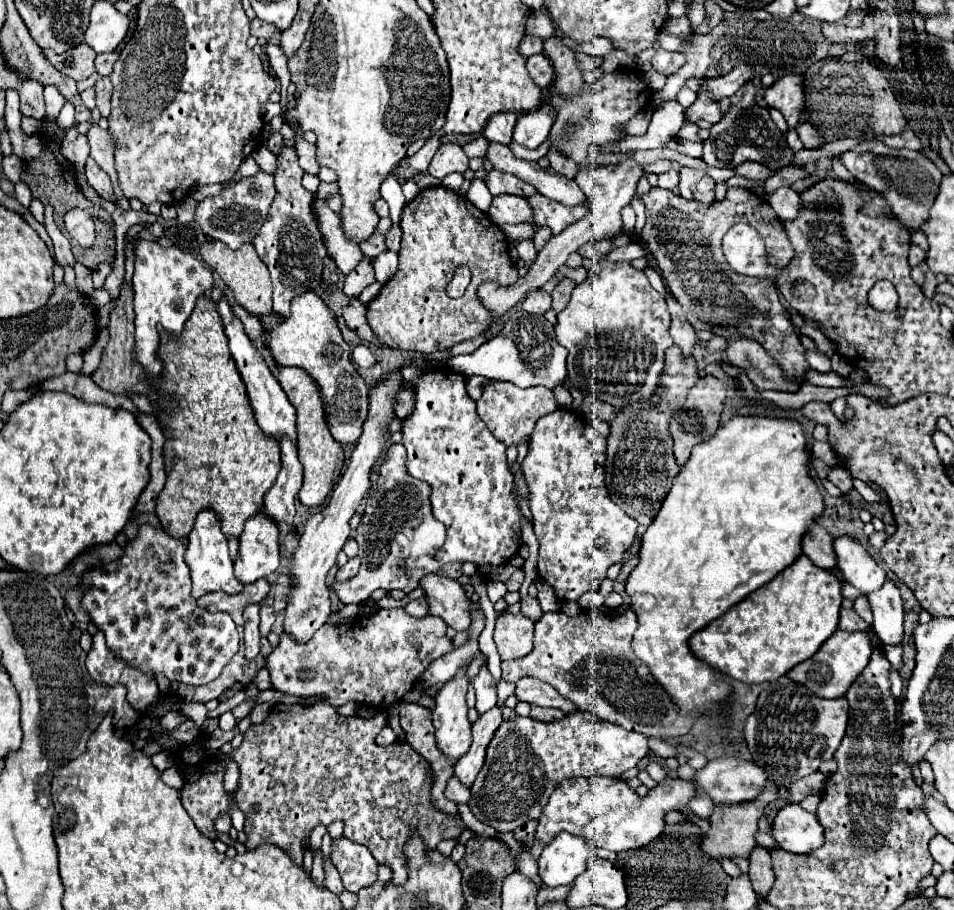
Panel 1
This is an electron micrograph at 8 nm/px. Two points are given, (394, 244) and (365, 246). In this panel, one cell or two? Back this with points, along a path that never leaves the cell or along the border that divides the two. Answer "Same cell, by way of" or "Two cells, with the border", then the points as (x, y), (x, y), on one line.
Two cells, with the border (387, 250), (385, 236), (393, 224)

